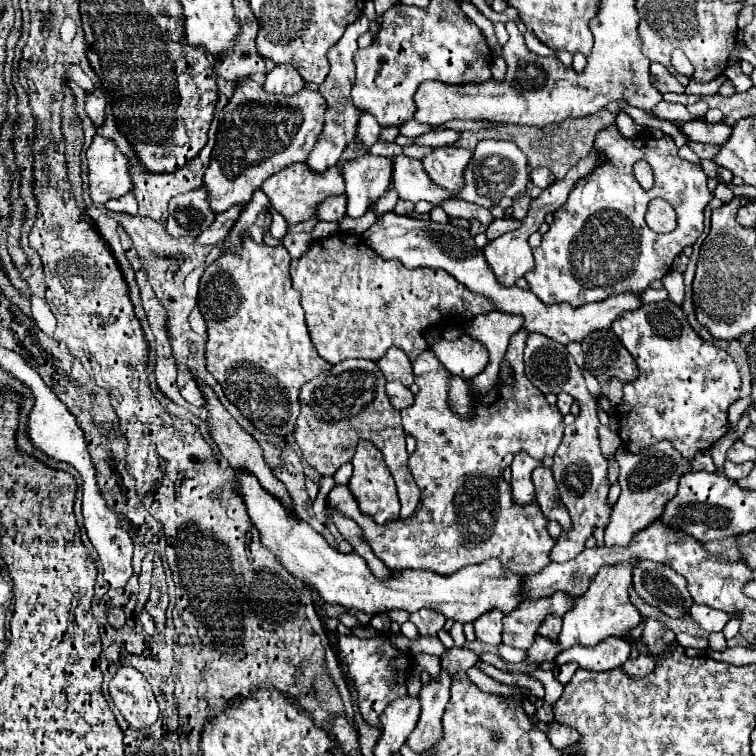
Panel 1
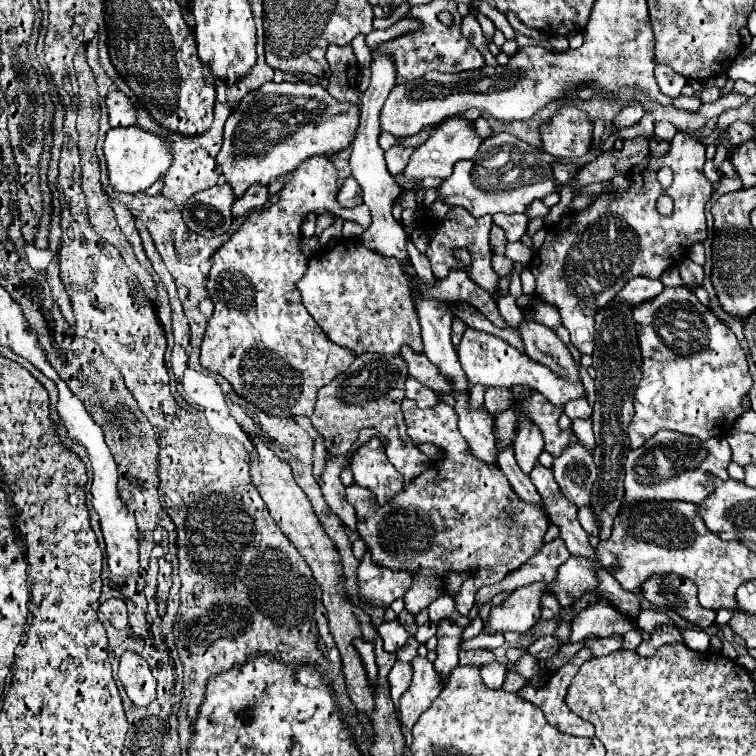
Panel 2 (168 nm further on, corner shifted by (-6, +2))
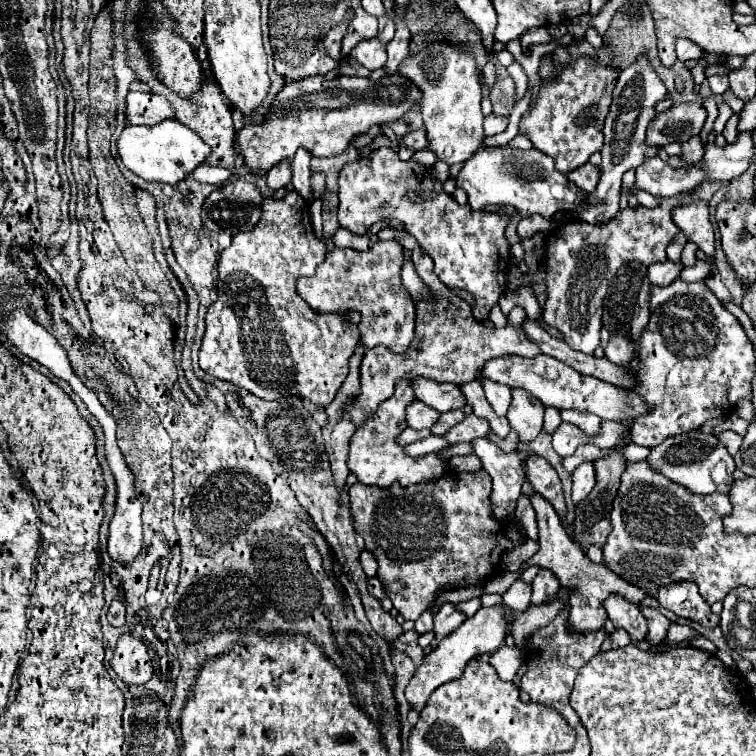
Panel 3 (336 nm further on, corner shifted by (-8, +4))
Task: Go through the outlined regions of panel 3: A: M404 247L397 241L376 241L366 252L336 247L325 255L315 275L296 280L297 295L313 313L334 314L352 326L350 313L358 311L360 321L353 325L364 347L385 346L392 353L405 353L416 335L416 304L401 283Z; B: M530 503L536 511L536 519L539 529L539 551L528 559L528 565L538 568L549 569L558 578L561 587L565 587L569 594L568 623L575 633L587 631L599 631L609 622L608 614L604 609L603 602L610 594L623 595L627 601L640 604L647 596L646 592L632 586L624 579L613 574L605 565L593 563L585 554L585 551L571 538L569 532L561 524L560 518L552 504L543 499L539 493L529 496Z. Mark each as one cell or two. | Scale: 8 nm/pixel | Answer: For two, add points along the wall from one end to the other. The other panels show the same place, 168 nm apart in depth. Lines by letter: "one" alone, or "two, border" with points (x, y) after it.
A: one
B: one

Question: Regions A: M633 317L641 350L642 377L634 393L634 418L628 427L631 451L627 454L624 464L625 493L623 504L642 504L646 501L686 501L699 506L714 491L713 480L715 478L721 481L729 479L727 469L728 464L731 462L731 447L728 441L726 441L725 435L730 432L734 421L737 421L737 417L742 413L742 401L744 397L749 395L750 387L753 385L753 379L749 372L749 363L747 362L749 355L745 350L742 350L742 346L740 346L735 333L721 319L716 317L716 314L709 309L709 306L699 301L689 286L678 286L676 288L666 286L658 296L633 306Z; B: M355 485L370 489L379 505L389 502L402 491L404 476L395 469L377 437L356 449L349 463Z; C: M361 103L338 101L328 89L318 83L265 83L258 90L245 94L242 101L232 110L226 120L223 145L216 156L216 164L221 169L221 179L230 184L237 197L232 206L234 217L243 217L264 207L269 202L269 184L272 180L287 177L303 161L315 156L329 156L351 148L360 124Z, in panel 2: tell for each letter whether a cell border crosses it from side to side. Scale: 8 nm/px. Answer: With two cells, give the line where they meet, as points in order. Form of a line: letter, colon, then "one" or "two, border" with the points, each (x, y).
A: two, border (724, 437), (712, 436), (703, 440), (684, 432), (660, 429), (644, 444), (631, 449)
B: one
C: two, border (268, 185), (254, 183), (237, 198)

